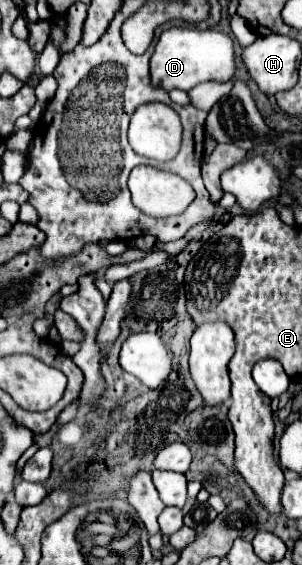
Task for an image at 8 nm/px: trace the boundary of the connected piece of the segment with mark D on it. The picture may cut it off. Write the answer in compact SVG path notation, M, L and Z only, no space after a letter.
M170 27L162 31L154 55L150 59L152 85L170 93L172 89L190 91L202 81L230 81L234 77L234 49L232 39L216 29L190 29L190 27Z

